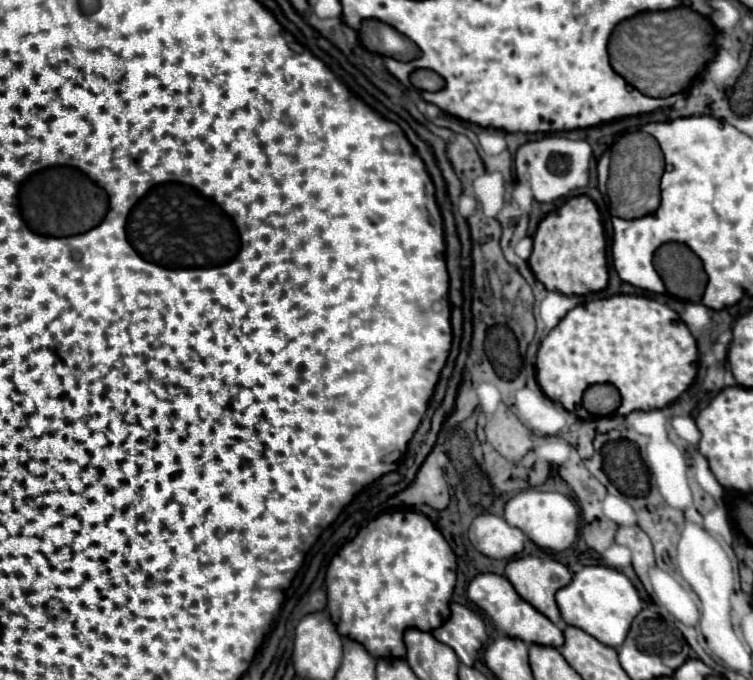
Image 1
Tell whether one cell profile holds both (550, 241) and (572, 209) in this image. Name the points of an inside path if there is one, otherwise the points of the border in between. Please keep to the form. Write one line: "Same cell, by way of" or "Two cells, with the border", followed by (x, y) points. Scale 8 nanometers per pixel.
Same cell, by way of (563, 227)

